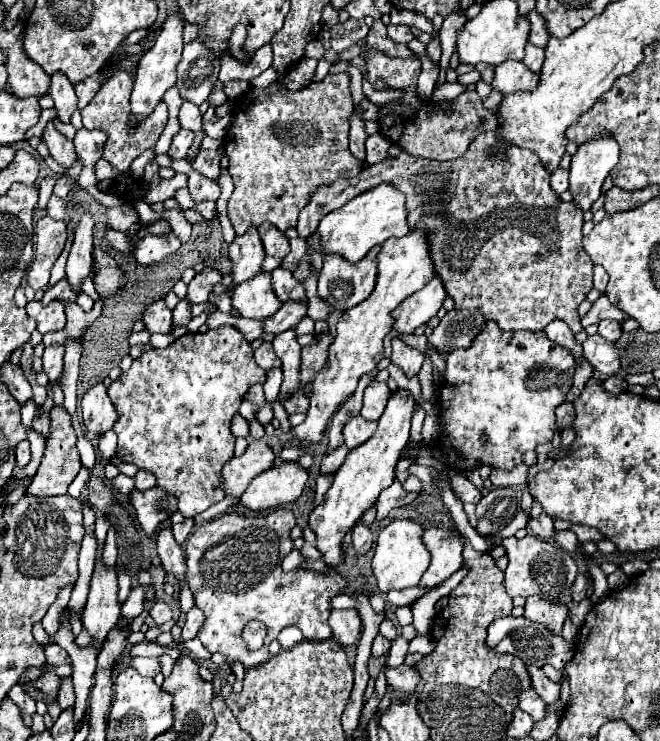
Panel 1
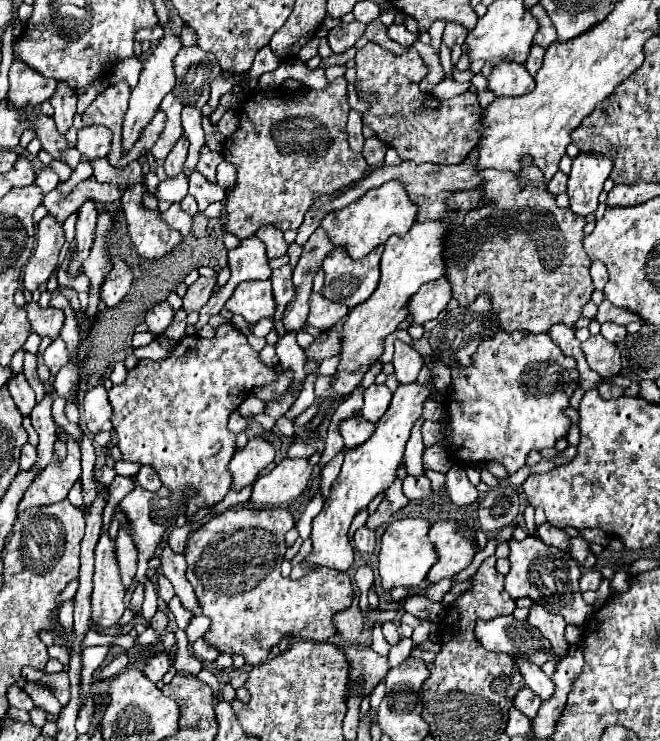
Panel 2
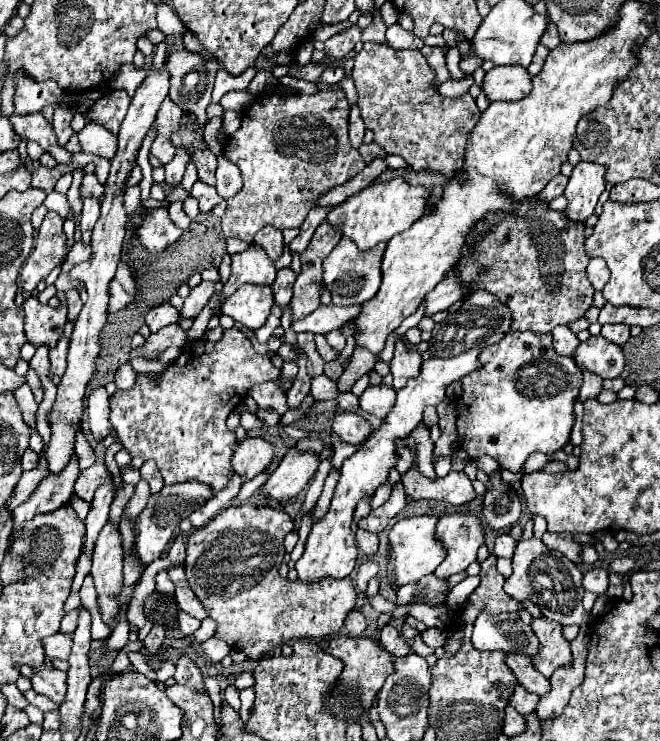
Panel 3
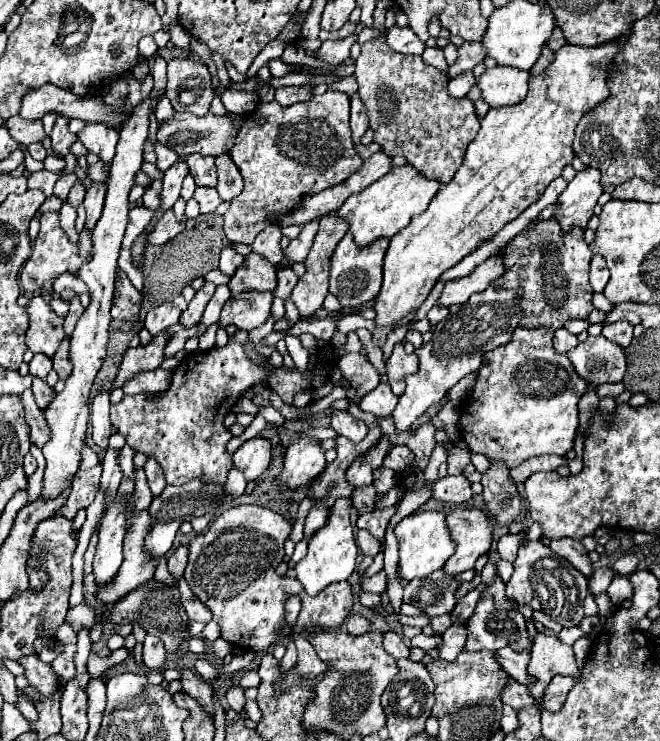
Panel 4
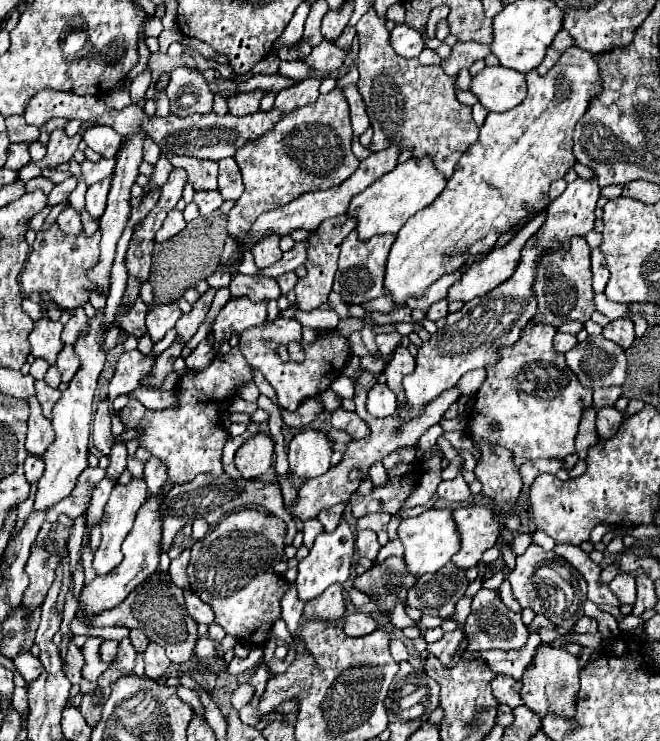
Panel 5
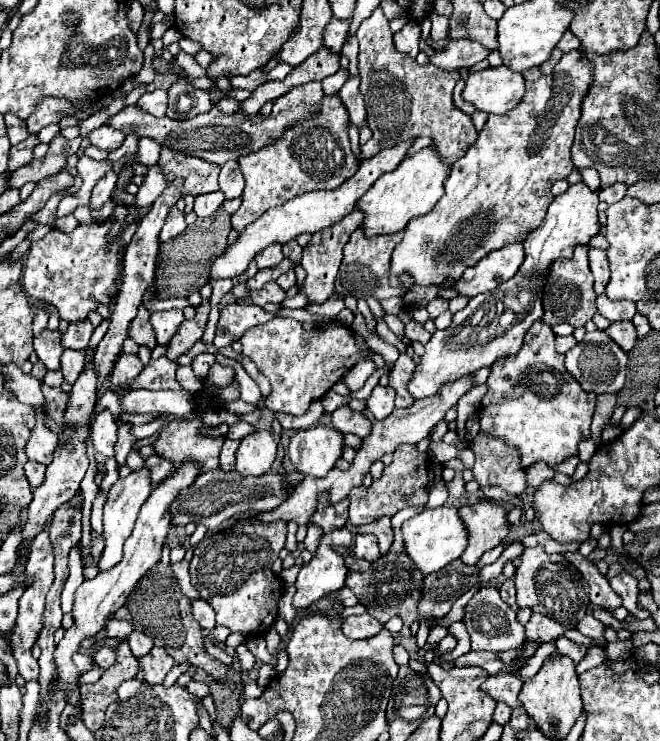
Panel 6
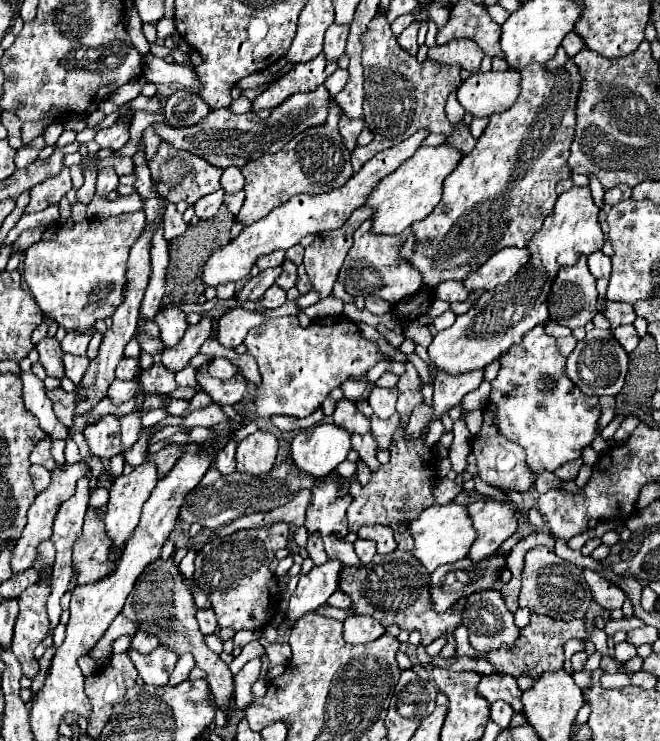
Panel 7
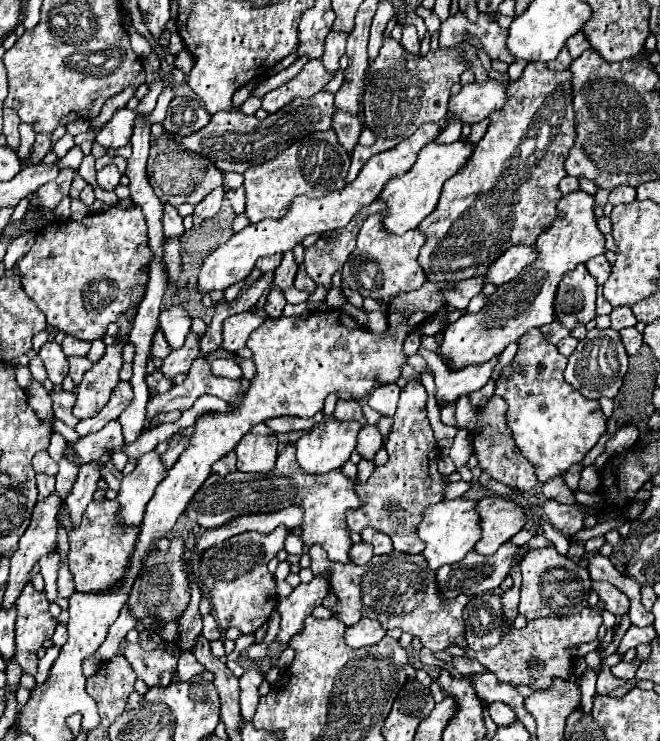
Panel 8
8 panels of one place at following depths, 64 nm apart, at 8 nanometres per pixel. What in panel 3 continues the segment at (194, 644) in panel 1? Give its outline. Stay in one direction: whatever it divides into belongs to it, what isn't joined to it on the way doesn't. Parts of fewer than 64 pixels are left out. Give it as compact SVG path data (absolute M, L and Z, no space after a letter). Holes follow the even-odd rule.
M210 638L210 640L206 640L206 642L200 644L200 652L202 652L208 660L212 660L212 662L220 662L224 656L230 654L230 648L228 648L226 642L216 640L216 638Z

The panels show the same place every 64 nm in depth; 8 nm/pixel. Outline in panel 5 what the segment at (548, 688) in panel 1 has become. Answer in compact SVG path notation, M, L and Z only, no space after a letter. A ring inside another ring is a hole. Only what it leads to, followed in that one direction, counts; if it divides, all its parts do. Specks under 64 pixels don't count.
M530 632L528 642L520 650L488 650L488 652L466 652L464 658L482 658L498 674L508 674L514 680L522 680L524 670L532 662L536 644L540 644L538 632Z

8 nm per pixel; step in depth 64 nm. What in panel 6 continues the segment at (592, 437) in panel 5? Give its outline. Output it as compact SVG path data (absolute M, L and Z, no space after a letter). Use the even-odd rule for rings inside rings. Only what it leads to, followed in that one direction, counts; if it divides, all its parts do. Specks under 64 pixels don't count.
M589 437L583 439L578 445L578 457L581 461L588 463L592 458L597 447L594 440Z

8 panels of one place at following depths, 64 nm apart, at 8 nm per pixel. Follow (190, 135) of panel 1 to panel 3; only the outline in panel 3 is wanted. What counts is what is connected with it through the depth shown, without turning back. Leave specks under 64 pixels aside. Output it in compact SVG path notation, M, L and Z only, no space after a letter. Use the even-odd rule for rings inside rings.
M180 146L180 148L176 150L174 158L172 158L168 164L164 164L164 170L166 170L166 182L168 182L168 184L178 184L178 182L182 180L188 160L190 160L188 150L186 150L184 146Z

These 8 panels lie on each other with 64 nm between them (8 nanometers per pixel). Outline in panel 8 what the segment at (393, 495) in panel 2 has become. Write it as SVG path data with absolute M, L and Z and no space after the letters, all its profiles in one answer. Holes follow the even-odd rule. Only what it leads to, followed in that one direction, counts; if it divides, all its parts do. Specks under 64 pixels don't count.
M364 528L364 532L360 532L360 536L364 542L370 542L374 546L374 554L388 554L394 550L390 536L384 532L378 532L374 528Z

